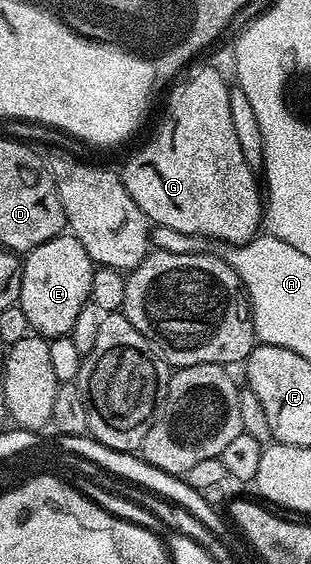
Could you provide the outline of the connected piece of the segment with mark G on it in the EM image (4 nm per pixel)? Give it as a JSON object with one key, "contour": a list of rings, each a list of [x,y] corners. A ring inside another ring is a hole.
{"contour":[[[198,64],[166,93],[167,113],[155,137],[140,152],[128,158],[127,165],[121,168],[121,179],[133,202],[137,202],[152,225],[169,226],[173,230],[181,230],[181,234],[206,236],[211,242],[228,240],[226,243],[231,246],[247,244],[261,232],[261,221],[265,216],[261,188],[256,173],[245,162],[245,154],[241,154],[237,133],[233,130],[229,84],[223,81],[222,74],[213,65]]]}

